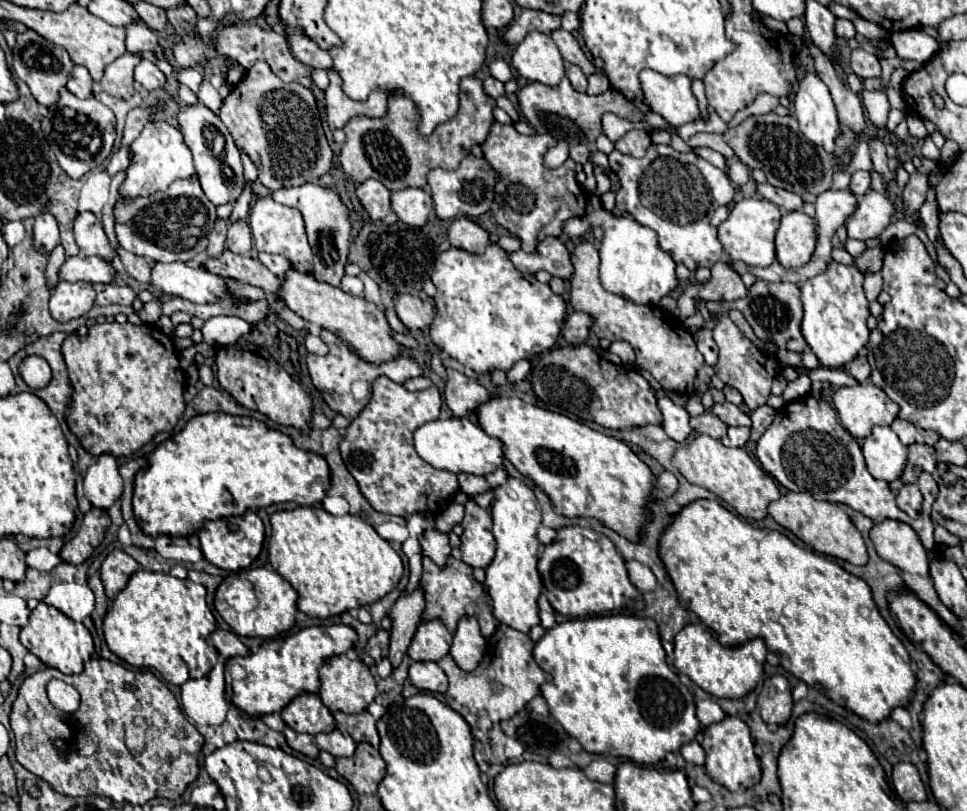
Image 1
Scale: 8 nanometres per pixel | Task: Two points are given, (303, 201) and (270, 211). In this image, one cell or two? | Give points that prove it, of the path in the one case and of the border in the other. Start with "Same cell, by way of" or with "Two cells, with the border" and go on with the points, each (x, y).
Two cells, with the border (271, 194), (274, 201), (291, 208), (296, 208), (302, 214), (307, 238), (313, 253), (313, 270), (311, 272)

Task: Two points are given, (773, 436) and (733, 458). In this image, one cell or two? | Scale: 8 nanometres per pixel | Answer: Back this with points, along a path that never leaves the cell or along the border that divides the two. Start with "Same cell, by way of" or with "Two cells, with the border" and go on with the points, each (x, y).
Two cells, with the border (753, 454), (757, 458), (757, 462), (776, 479), (783, 489)

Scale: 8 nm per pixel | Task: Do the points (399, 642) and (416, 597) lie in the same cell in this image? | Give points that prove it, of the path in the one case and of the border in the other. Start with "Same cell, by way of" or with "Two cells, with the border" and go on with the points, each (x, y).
Same cell, by way of (401, 619)

